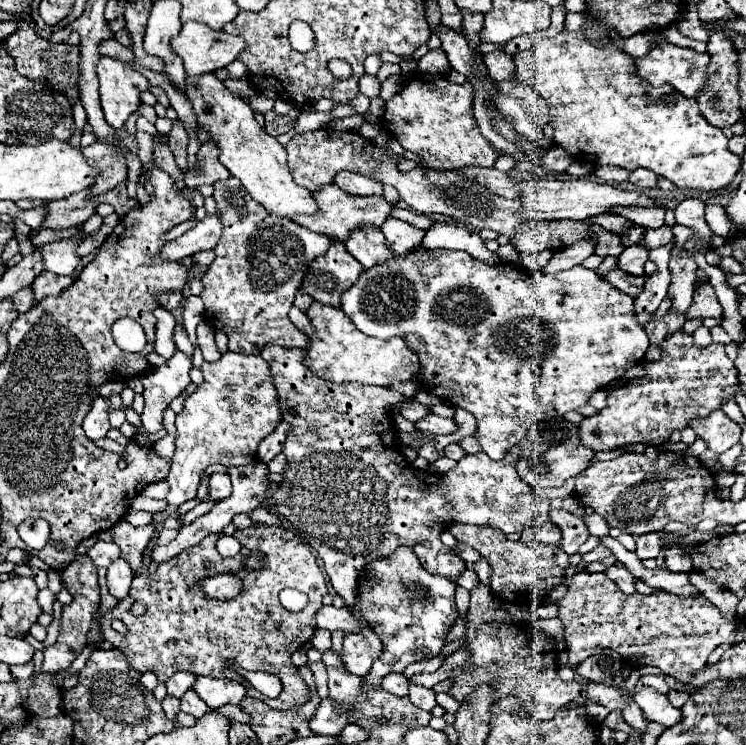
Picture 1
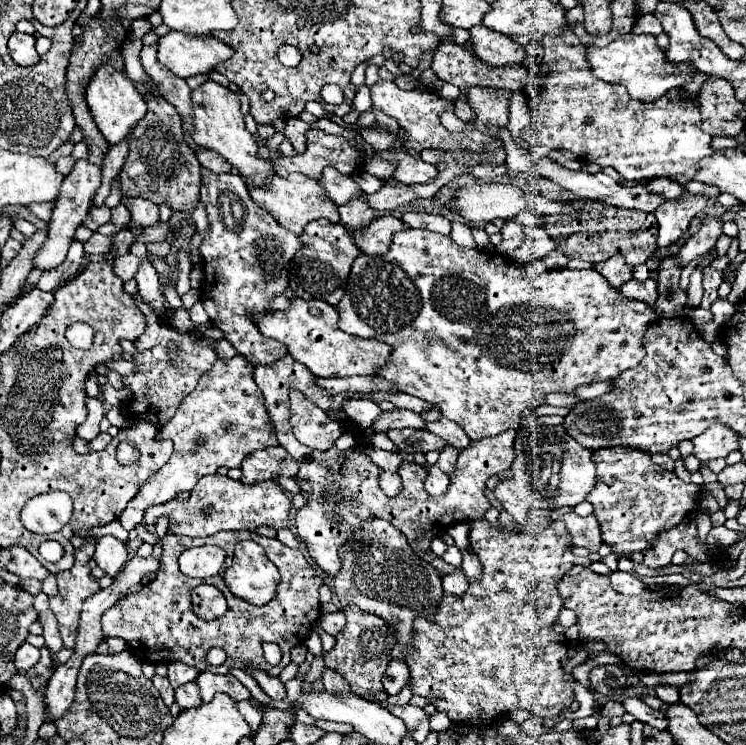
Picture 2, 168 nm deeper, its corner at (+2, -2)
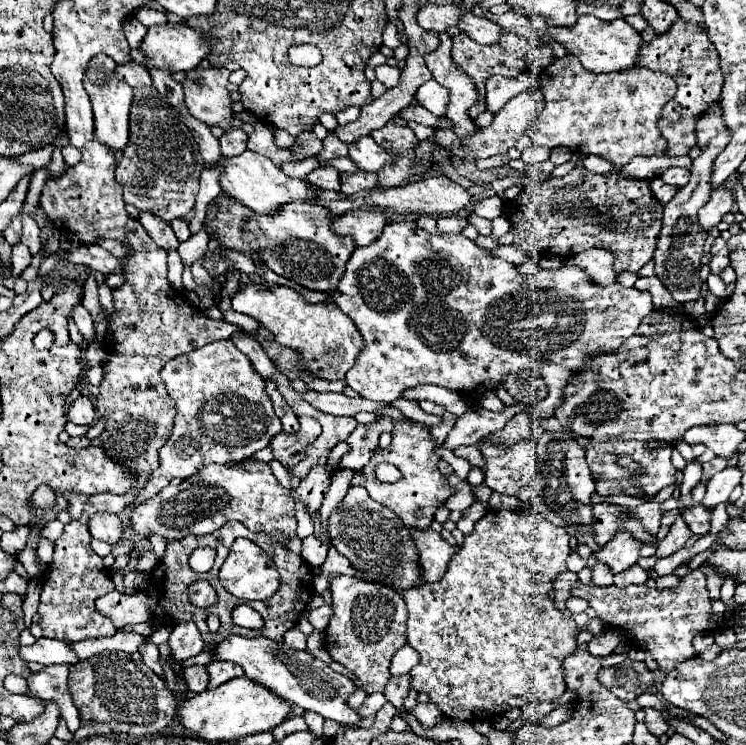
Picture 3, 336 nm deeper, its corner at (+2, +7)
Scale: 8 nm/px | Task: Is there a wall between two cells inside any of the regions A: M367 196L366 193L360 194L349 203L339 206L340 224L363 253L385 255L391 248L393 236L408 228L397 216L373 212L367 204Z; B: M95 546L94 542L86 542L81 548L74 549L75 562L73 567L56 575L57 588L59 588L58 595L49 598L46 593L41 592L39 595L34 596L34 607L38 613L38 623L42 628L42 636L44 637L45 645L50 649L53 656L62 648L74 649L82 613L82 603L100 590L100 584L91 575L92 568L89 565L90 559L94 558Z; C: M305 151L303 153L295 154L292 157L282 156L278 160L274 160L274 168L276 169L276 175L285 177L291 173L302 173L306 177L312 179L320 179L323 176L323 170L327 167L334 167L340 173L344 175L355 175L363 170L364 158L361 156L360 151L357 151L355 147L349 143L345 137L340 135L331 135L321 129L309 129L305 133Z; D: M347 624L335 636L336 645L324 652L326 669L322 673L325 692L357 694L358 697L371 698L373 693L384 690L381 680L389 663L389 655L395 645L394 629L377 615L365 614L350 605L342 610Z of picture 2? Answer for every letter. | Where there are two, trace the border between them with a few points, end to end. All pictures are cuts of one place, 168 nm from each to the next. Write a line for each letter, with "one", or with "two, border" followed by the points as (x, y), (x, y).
A: two, border (377, 215), (355, 237), (355, 242)
B: two, border (49, 598), (48, 603), (54, 614), (62, 647)
C: one
D: two, border (326, 668), (335, 669), (345, 679), (354, 693)

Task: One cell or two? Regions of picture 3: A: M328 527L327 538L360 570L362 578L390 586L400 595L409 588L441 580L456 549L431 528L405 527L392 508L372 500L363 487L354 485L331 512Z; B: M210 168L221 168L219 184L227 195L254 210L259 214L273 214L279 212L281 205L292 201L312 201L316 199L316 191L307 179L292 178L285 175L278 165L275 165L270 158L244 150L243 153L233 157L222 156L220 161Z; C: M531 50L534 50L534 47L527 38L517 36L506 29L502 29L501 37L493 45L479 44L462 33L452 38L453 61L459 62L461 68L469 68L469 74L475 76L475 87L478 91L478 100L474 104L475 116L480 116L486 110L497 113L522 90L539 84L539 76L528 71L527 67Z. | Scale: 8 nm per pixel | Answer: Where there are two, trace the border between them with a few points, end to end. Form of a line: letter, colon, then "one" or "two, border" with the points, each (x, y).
A: two, border (408, 527), (408, 534), (417, 554), (417, 569), (420, 572), (420, 578), (424, 582)
B: one
C: two, border (527, 71), (513, 77), (492, 75), (484, 87), (486, 109)

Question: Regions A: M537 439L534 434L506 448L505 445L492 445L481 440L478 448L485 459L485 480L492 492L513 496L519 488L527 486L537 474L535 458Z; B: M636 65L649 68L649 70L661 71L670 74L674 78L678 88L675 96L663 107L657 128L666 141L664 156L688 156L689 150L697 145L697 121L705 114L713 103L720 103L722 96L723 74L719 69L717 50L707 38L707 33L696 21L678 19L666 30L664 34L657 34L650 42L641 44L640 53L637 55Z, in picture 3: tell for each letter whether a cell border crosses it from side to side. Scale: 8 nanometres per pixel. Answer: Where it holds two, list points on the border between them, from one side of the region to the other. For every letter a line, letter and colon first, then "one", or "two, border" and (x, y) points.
A: one
B: one

